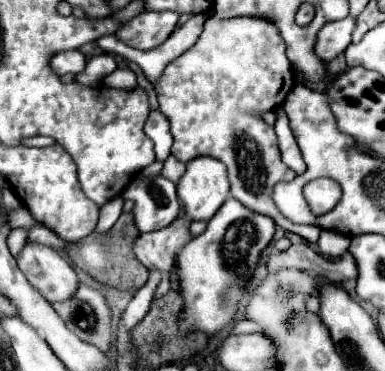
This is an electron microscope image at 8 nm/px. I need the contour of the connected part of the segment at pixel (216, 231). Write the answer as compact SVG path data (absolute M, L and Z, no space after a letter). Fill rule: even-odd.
M227 198L219 212L209 220L207 230L179 252L175 268L183 296L183 310L179 314L179 328L183 332L205 332L207 336L215 336L233 324L245 288L253 278L261 252L273 240L275 228L277 226L269 216L257 214L243 204L237 204L237 200Z

